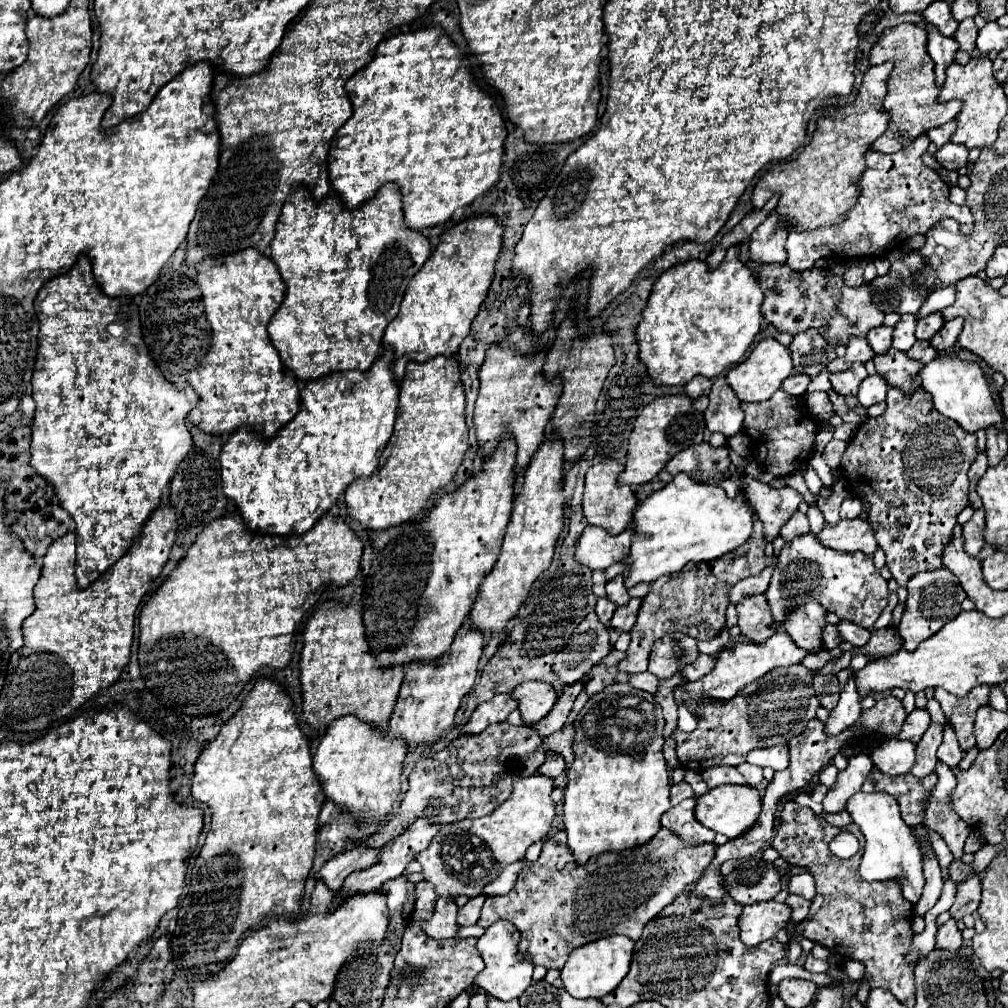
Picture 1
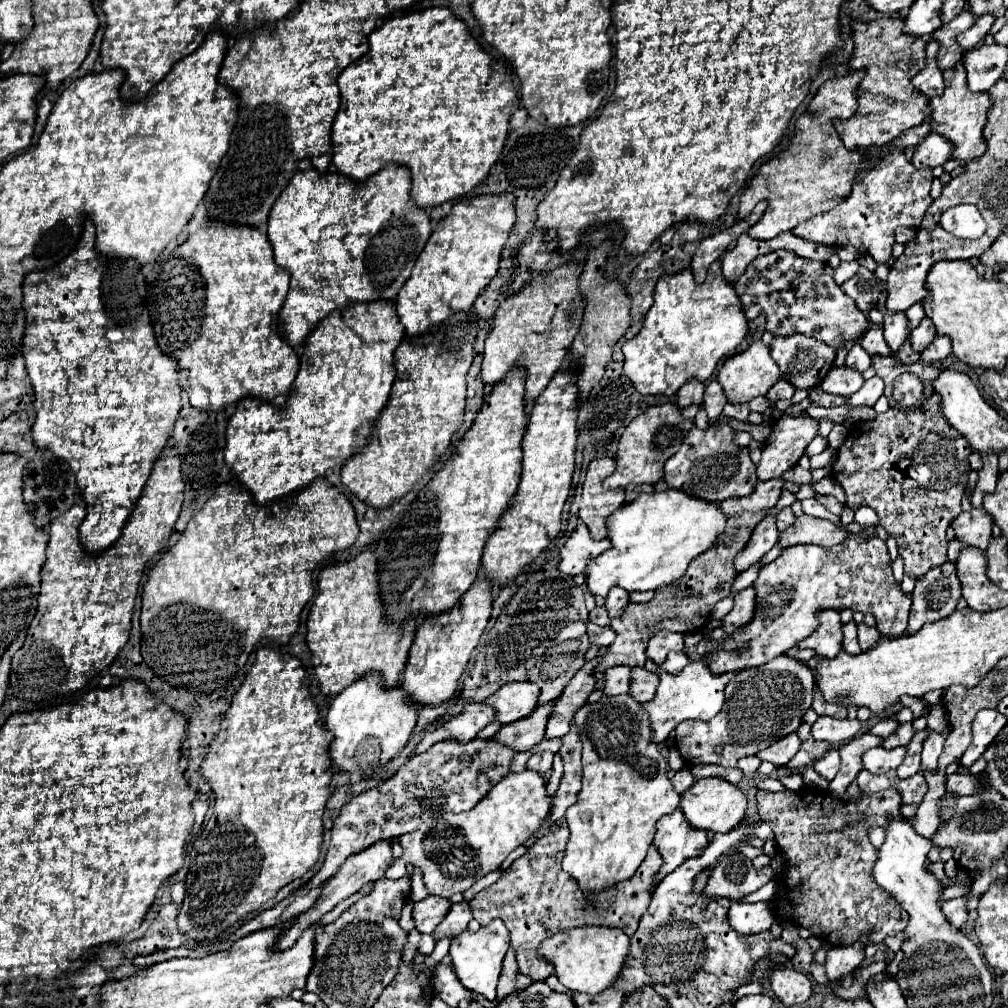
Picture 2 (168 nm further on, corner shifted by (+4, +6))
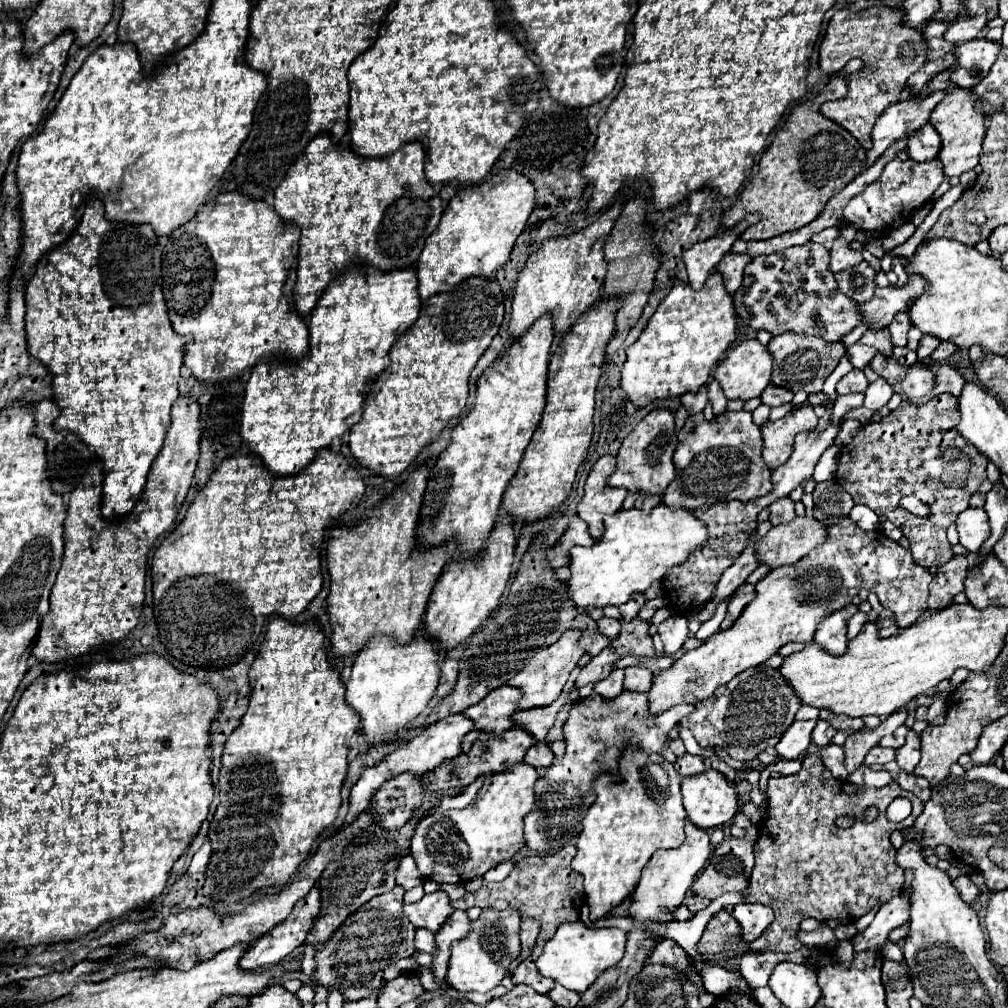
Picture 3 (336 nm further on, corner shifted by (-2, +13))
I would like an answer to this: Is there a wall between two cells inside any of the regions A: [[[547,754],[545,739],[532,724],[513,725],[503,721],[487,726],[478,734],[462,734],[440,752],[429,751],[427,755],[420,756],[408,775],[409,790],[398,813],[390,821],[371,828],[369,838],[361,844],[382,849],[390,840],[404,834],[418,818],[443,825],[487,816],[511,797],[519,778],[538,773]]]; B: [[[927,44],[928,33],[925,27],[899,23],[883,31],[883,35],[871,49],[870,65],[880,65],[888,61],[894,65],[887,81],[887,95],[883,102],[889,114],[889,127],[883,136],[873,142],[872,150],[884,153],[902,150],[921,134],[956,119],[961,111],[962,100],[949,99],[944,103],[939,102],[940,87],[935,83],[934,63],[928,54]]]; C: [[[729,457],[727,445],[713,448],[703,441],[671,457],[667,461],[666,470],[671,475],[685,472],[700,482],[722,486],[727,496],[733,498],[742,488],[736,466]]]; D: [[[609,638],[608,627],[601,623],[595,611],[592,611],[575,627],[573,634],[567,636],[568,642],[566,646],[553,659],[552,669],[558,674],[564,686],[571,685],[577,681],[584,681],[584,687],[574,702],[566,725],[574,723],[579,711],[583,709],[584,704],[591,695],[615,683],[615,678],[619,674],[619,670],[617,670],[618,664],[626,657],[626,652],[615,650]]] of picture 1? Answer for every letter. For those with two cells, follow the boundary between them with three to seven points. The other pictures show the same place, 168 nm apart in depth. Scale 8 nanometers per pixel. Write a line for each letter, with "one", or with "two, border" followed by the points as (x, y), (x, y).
A: one
B: one
C: one
D: two, border (613, 649), (597, 664), (582, 679)

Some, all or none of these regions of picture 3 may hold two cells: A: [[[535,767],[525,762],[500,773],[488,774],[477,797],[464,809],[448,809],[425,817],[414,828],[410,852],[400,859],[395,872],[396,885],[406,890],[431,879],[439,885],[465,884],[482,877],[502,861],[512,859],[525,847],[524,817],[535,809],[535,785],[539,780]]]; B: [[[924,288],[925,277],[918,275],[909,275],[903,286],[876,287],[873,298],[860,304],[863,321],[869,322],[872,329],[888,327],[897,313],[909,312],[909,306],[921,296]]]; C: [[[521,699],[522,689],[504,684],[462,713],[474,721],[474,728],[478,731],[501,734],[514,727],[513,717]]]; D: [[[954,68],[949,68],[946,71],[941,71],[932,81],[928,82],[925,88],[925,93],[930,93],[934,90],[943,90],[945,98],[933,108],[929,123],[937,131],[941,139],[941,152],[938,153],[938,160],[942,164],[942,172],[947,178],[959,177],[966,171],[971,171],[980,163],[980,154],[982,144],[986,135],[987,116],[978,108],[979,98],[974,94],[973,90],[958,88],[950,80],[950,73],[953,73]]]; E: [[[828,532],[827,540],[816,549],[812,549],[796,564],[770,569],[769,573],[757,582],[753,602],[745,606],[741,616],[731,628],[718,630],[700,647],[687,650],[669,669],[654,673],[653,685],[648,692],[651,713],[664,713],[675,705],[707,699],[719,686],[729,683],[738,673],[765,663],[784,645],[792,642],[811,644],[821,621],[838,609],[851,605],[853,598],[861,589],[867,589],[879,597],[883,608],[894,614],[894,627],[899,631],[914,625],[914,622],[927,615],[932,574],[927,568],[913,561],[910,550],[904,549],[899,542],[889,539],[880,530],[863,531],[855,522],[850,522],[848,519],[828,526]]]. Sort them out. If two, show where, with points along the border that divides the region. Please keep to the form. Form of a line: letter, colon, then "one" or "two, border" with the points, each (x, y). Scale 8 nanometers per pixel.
A: two, border (410, 851), (416, 867), (425, 880)
B: one
C: one
D: one
E: one

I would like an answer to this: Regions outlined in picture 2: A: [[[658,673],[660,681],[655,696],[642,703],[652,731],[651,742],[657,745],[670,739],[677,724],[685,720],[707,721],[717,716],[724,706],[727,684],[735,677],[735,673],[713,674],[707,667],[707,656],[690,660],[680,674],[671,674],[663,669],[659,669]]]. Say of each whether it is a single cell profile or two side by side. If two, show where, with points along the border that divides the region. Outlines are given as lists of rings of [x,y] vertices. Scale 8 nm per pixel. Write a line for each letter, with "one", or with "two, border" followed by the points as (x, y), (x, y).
A: one

